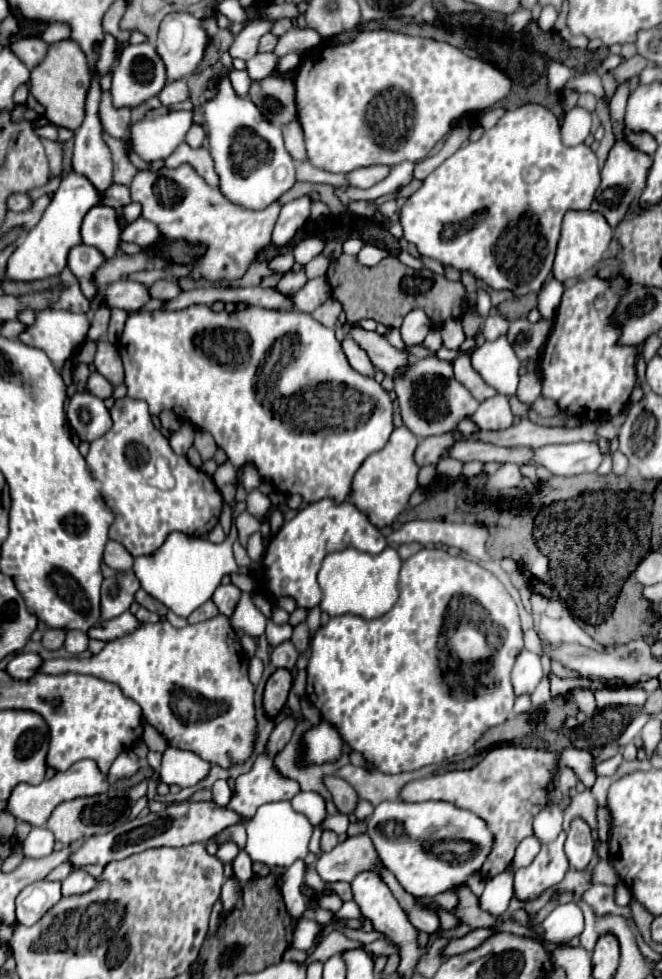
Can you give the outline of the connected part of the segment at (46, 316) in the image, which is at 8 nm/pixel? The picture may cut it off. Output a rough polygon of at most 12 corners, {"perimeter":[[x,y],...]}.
{"perimeter":[[36,312],[20,340],[62,368],[86,338],[88,316]]}

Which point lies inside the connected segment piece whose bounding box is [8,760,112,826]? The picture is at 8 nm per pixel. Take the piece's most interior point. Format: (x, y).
(33, 804)

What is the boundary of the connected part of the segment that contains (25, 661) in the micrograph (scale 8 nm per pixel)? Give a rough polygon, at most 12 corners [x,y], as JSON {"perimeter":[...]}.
{"perimeter":[[18,654],[6,666],[16,680],[28,680],[40,670],[40,654]]}

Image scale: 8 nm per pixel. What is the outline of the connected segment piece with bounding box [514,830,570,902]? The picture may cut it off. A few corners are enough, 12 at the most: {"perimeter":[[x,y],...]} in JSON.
{"perimeter":[[566,832],[542,844],[530,866],[518,868],[514,896],[540,898],[568,872]]}

